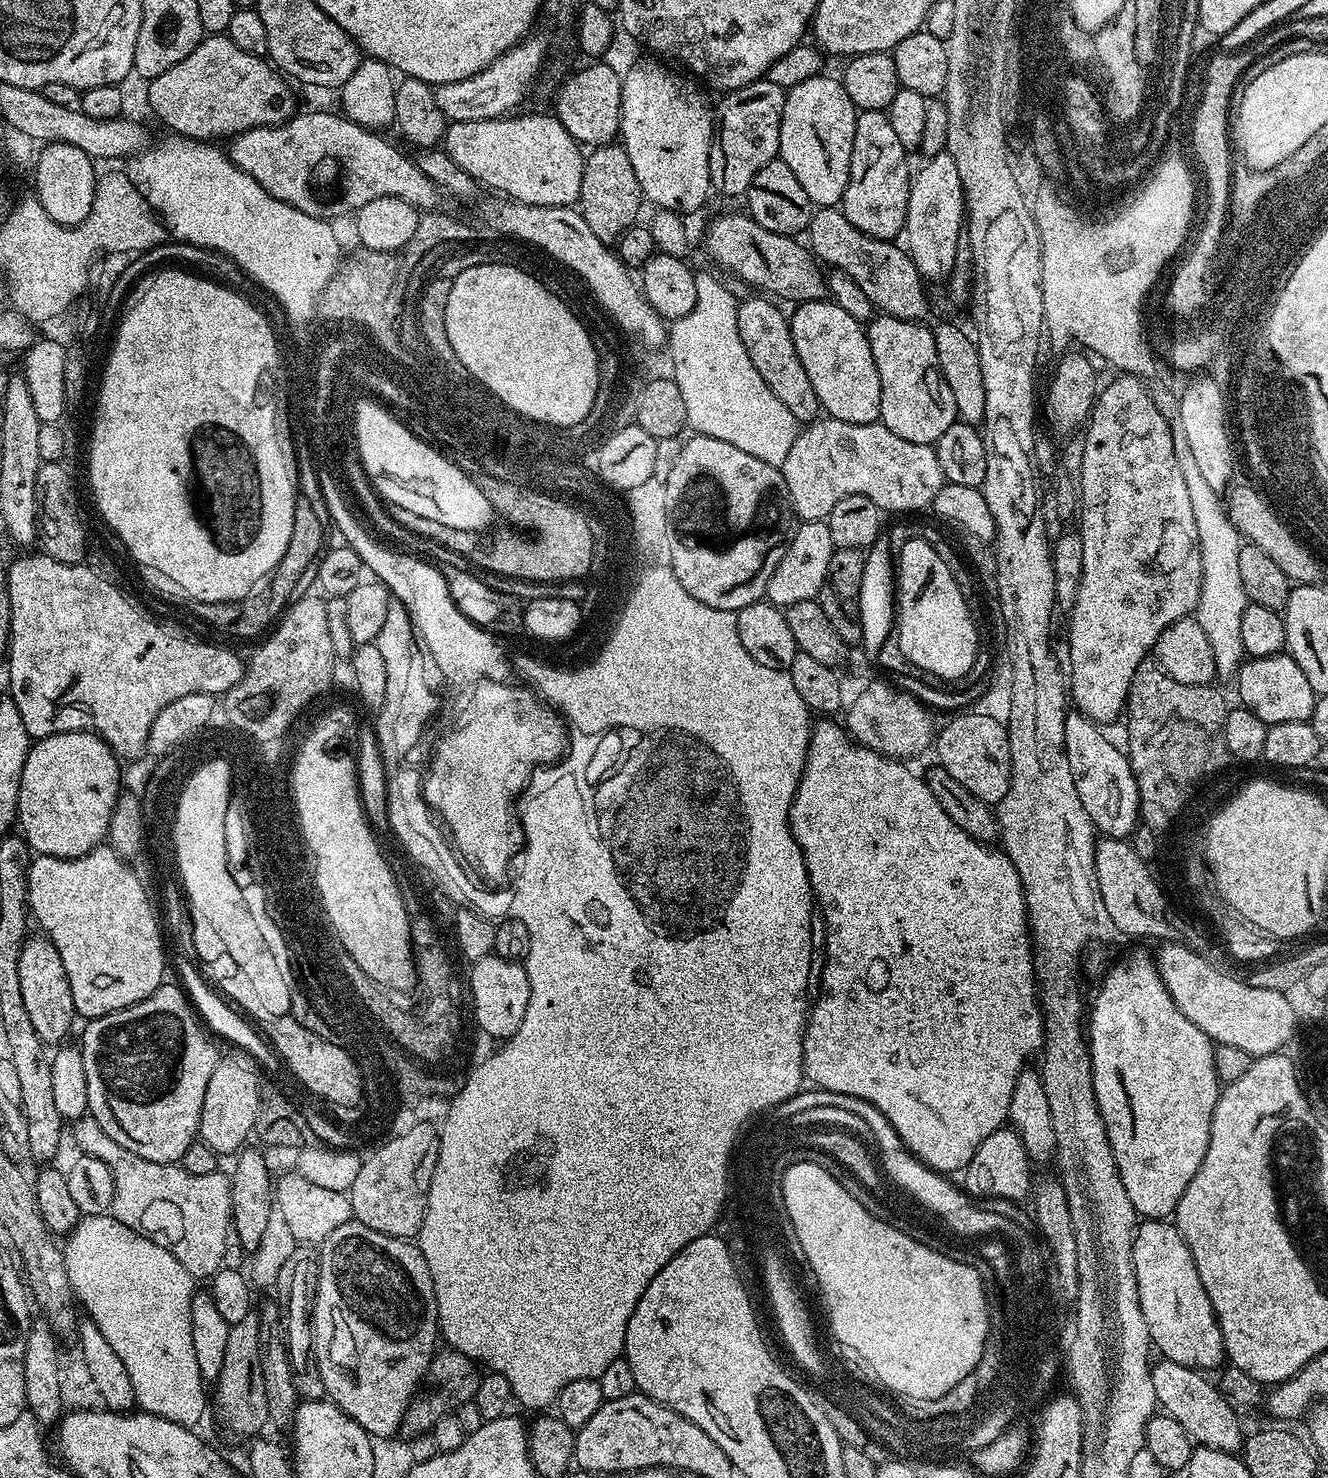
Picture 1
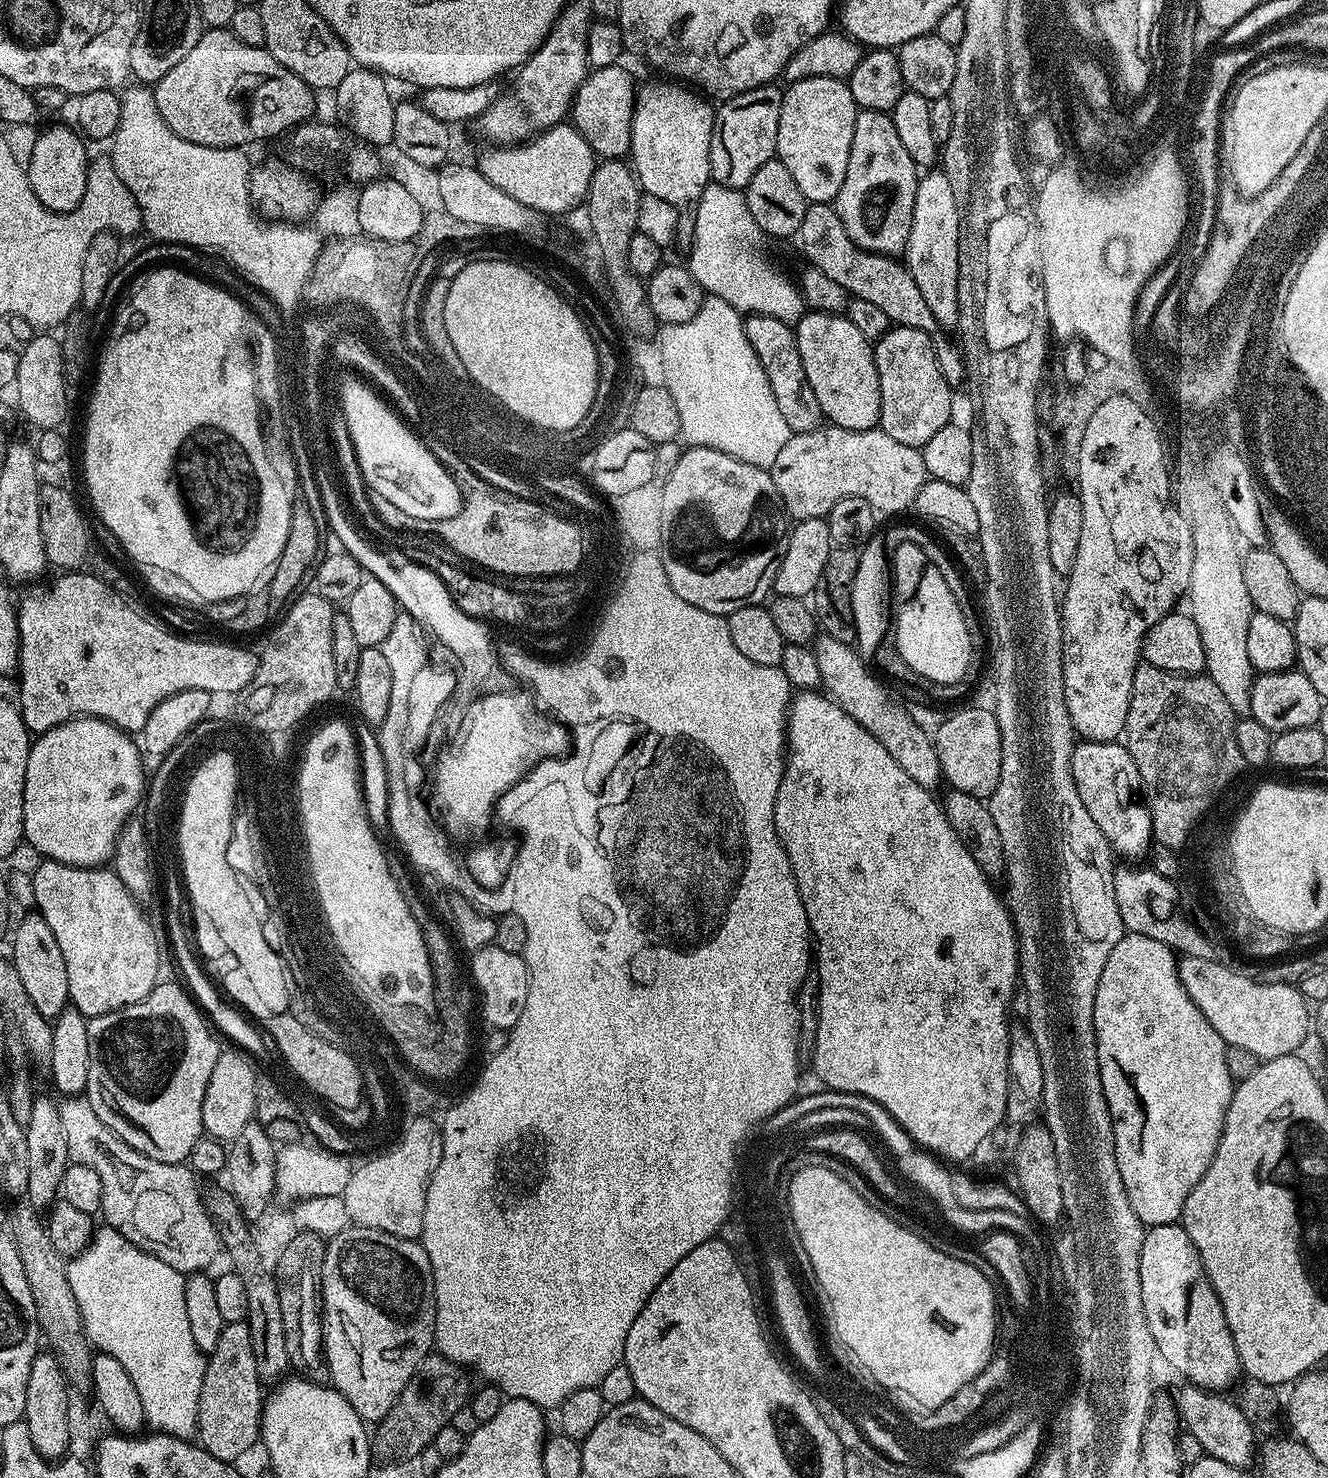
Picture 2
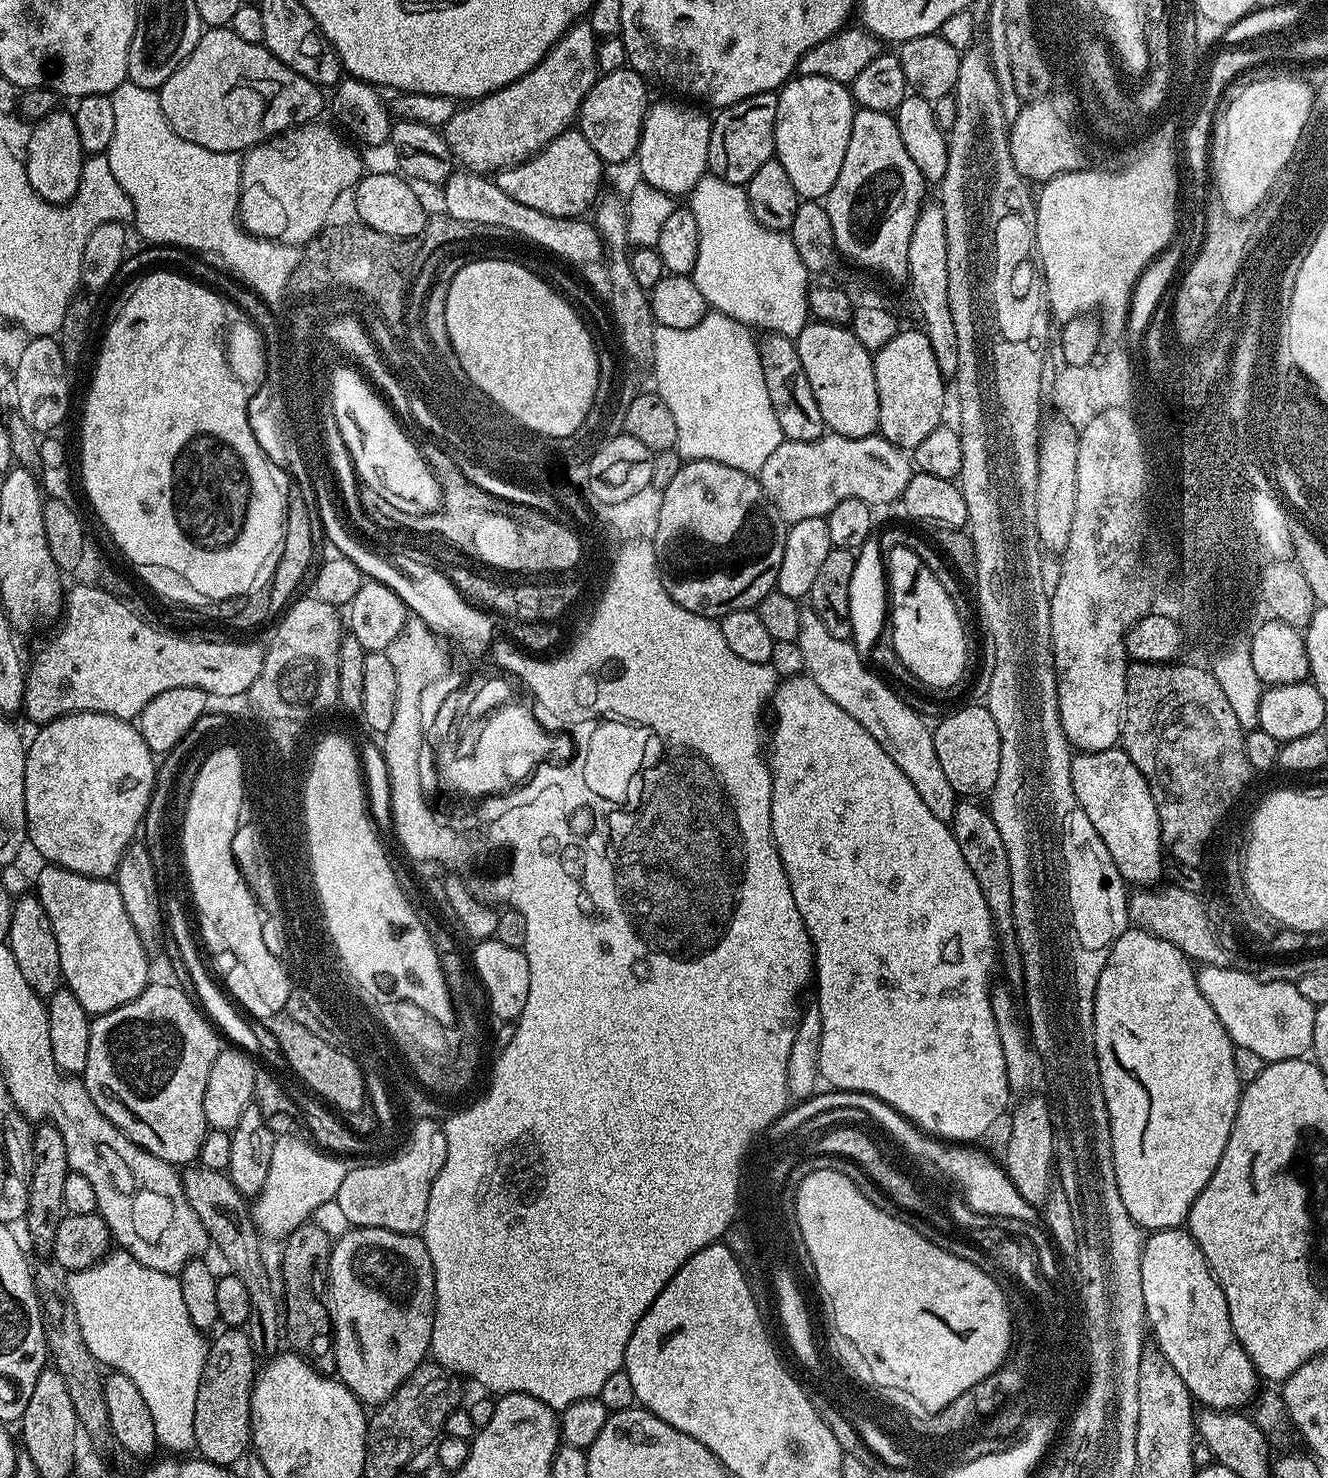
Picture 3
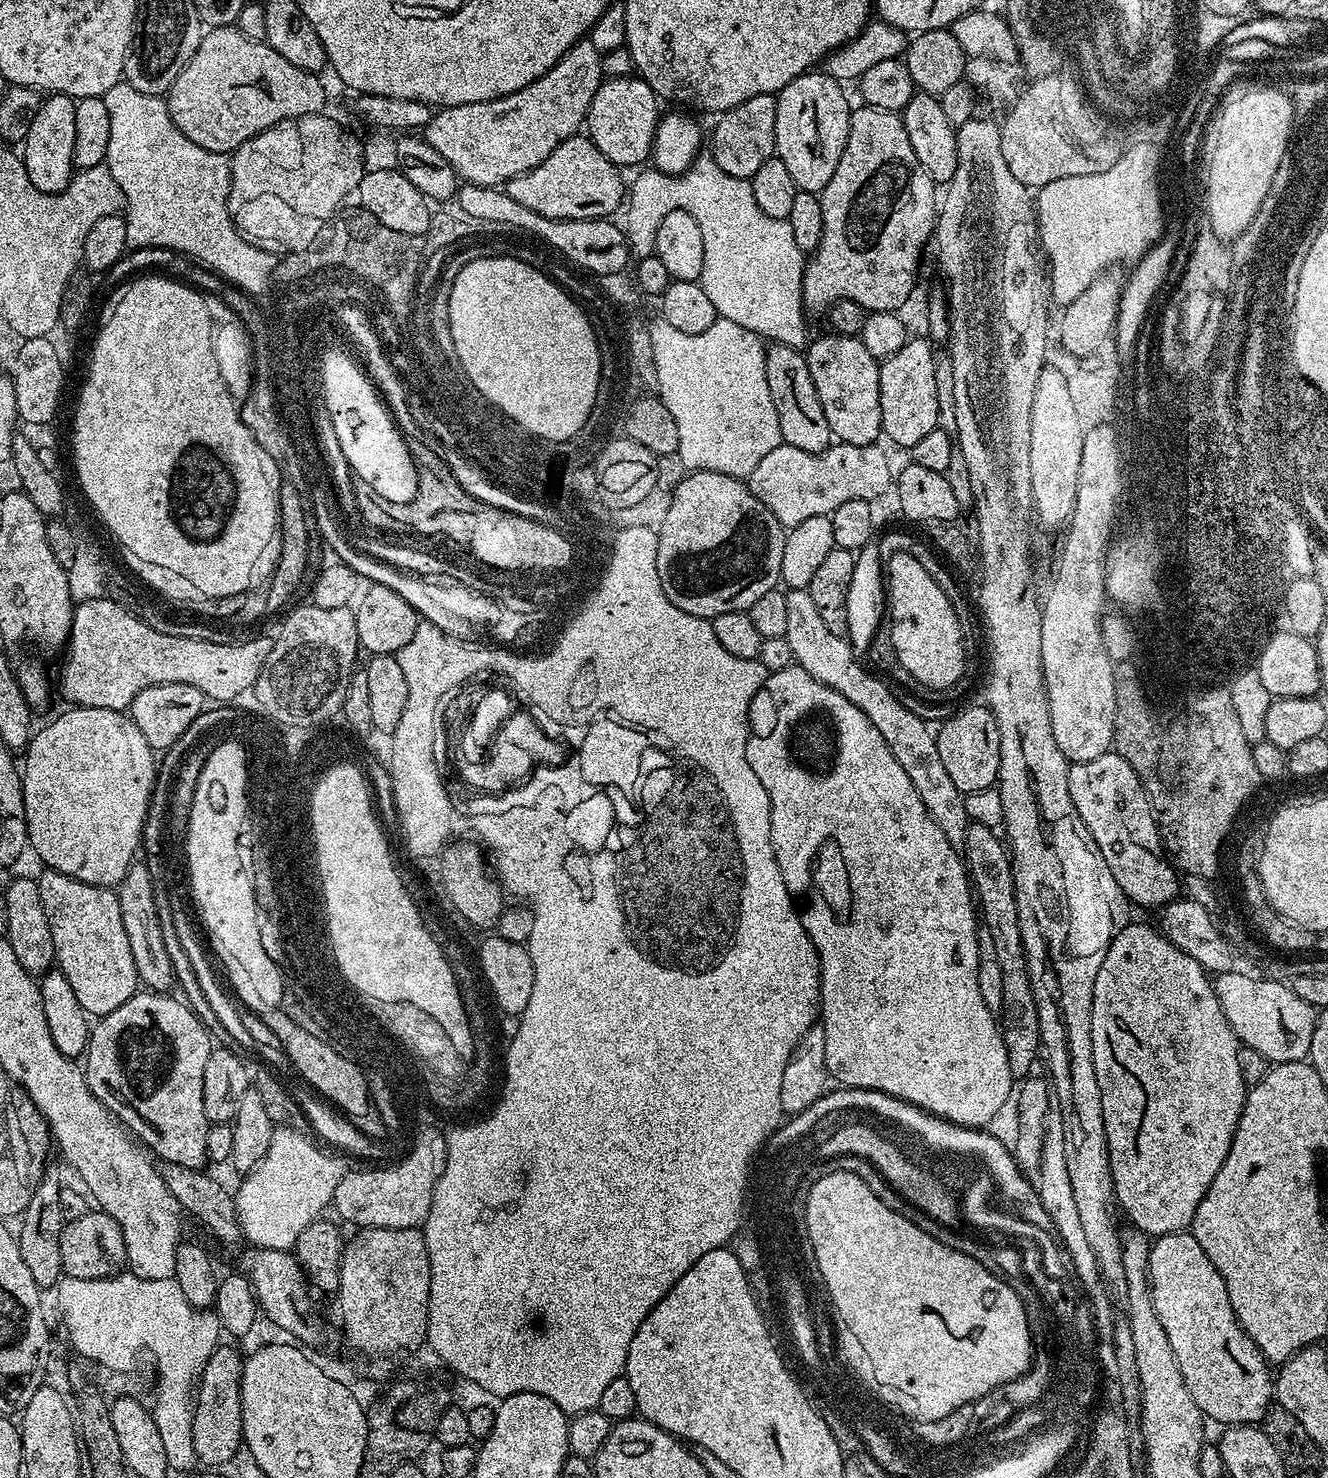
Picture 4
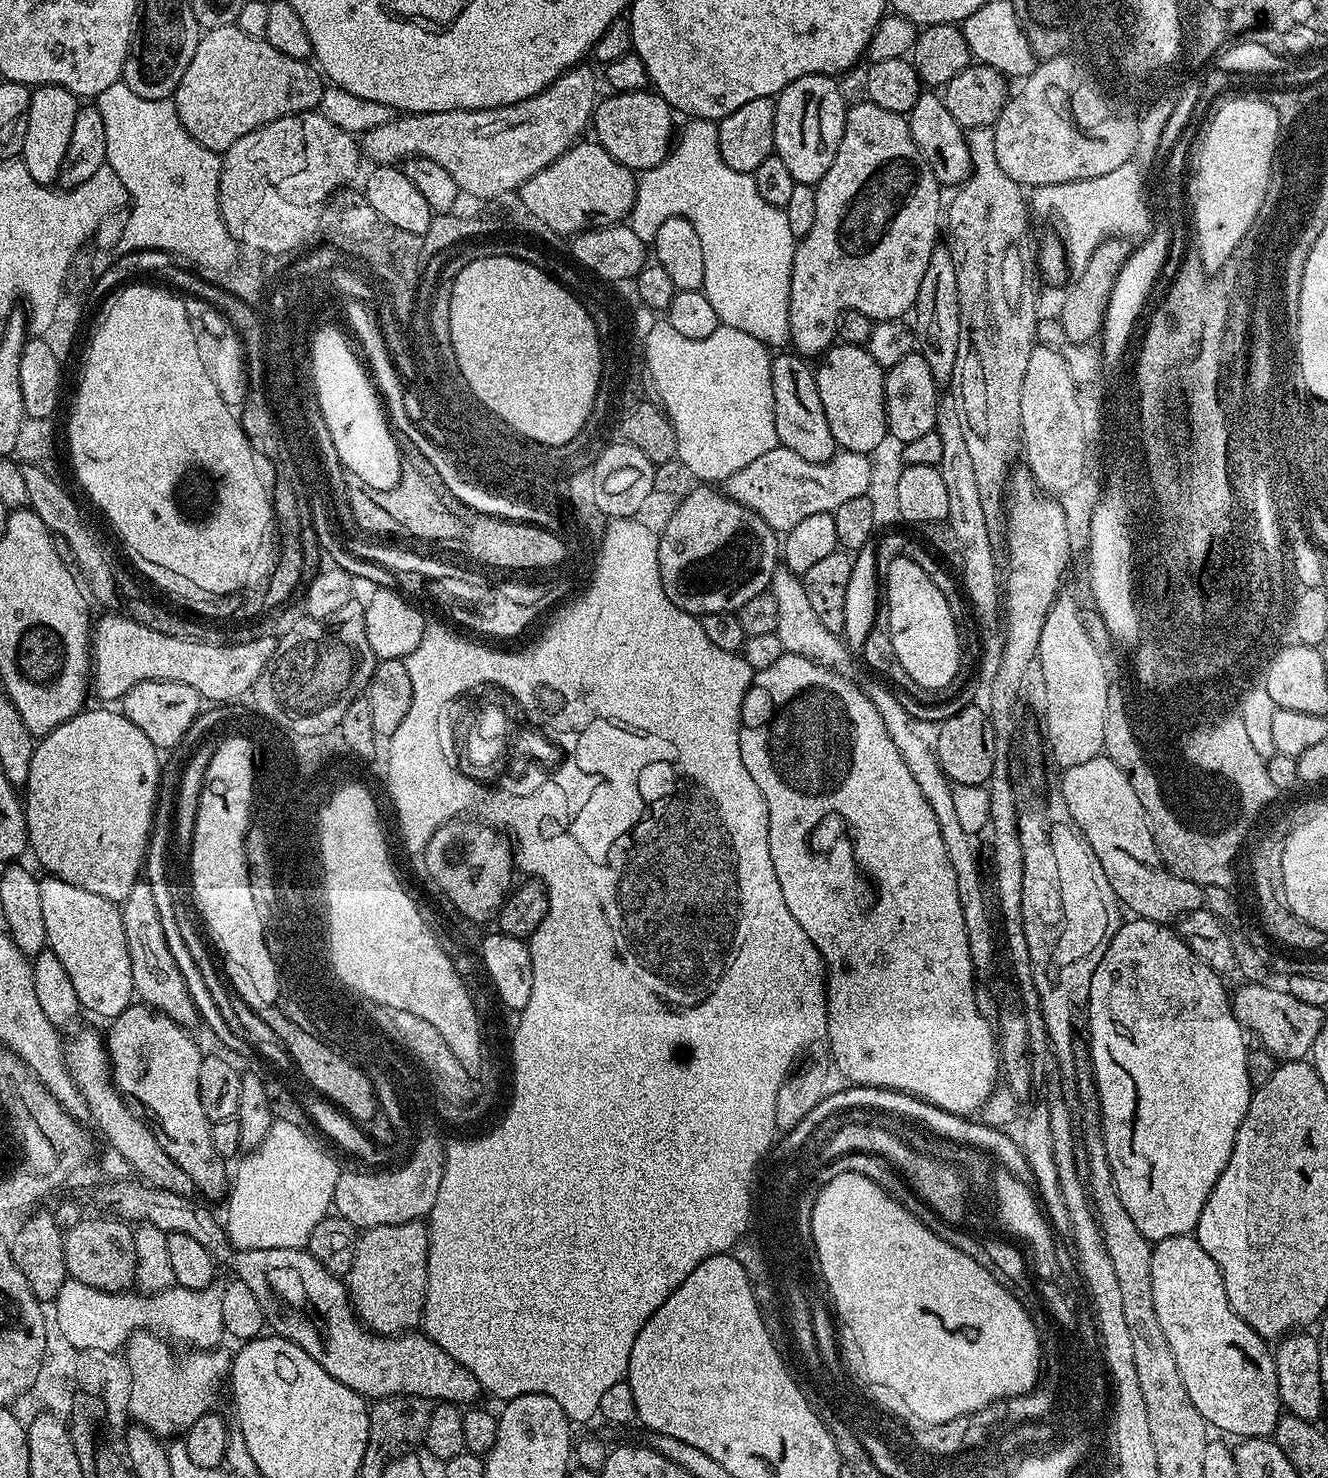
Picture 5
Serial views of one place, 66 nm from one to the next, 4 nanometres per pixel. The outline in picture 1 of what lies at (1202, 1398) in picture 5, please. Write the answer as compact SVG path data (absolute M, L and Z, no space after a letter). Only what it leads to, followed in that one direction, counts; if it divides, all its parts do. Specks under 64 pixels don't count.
M1144 1220L1132 1238L1132 1261L1148 1338L1155 1351L1157 1348L1163 1359L1173 1360L1187 1368L1219 1369L1226 1360L1222 1330L1194 1266L1194 1258L1175 1223Z

